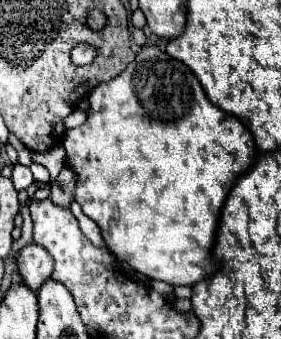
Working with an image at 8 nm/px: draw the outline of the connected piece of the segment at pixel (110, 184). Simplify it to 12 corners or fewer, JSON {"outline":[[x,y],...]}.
{"outline":[[144,45],[66,131],[108,249],[170,285],[216,269],[252,133]]}

